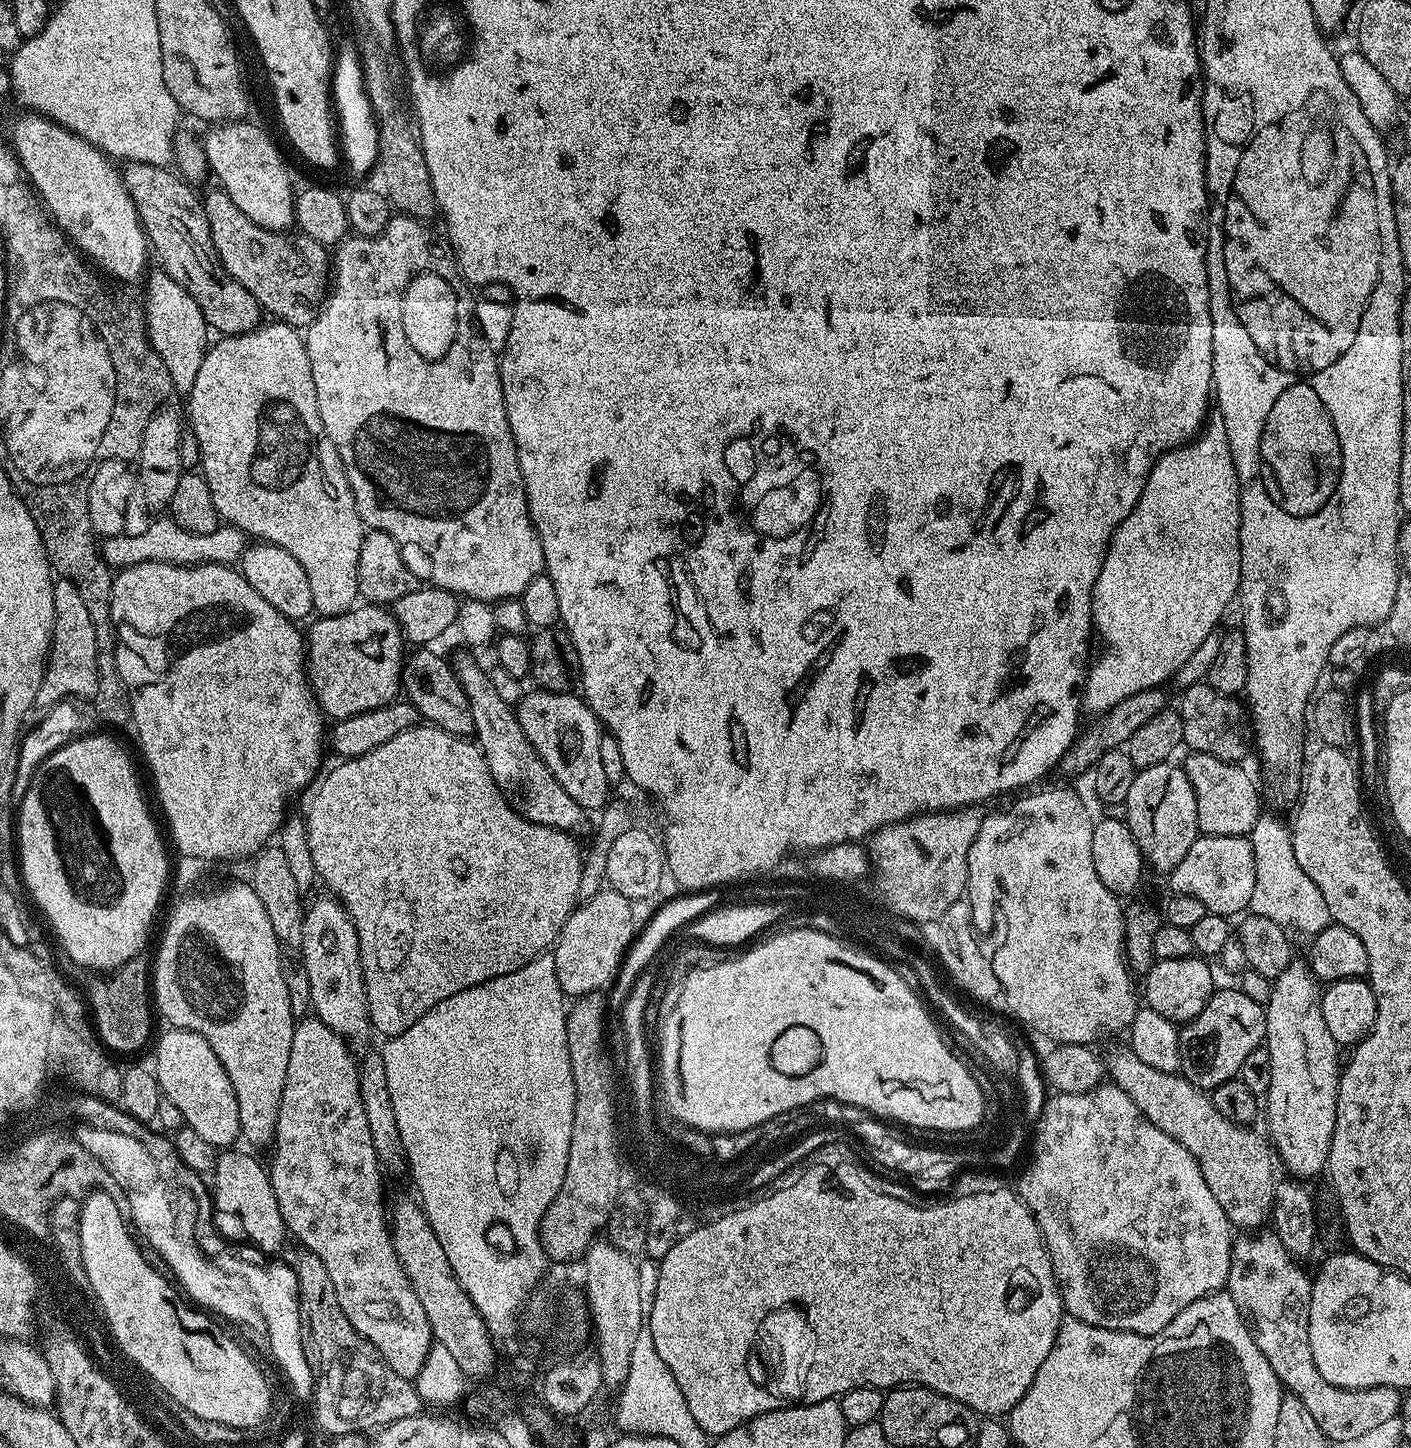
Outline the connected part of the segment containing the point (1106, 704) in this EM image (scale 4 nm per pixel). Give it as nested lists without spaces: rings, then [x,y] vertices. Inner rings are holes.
[[[1218,414],[1213,415],[1205,423],[1202,431],[1195,438],[1186,444],[1181,444],[1178,448],[1171,448],[1168,452],[1163,452],[1156,460],[1156,464],[1150,470],[1146,478],[1146,486],[1130,514],[1114,530],[1112,540],[1108,543],[1108,552],[1102,562],[1102,570],[1096,579],[1096,585],[1092,591],[1092,623],[1097,637],[1100,636],[1109,644],[1110,647],[1101,654],[1100,657],[1091,661],[1088,675],[1084,682],[1082,693],[1082,708],[1085,713],[1096,712],[1103,714],[1124,698],[1130,698],[1130,694],[1138,694],[1147,688],[1161,687],[1165,682],[1171,681],[1175,677],[1176,671],[1186,663],[1190,654],[1198,646],[1202,646],[1206,641],[1206,636],[1211,632],[1217,631],[1218,623],[1224,616],[1224,611],[1228,607],[1233,607],[1240,591],[1240,483],[1238,474],[1234,466],[1234,458],[1230,454],[1230,442],[1226,438],[1226,426],[1224,419]]]

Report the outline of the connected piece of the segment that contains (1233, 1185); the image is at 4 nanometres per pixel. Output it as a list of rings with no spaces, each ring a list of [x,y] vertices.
[[[1127,1043],[1114,1045],[1108,1056],[1106,1052],[1106,1072],[1111,1083],[1121,1088],[1162,1134],[1170,1134],[1174,1142],[1190,1150],[1194,1162],[1198,1162],[1198,1170],[1202,1170],[1202,1178],[1206,1178],[1206,1186],[1210,1186],[1210,1194],[1226,1210],[1233,1229],[1256,1230],[1259,1224],[1269,1223],[1272,1203],[1276,1200],[1277,1165],[1271,1143],[1263,1135],[1260,1137],[1255,1127],[1222,1118],[1205,1089],[1195,1088],[1177,1073],[1146,1066]]]

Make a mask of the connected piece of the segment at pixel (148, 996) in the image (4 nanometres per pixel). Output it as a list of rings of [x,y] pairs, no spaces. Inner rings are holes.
[[[144,954],[135,956],[111,974],[88,974],[83,979],[87,983],[86,1004],[94,1021],[95,1032],[104,1048],[109,1053],[136,1052],[147,1045],[150,1037],[147,1034],[136,1034],[136,1026],[140,1028],[140,1024],[144,1024],[144,1028],[154,1028],[154,996],[150,991],[149,957]],[[132,961],[140,964],[140,972],[132,966]]]

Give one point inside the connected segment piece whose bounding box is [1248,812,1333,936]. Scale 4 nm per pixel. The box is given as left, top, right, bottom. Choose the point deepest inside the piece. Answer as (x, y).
(1283, 892)

